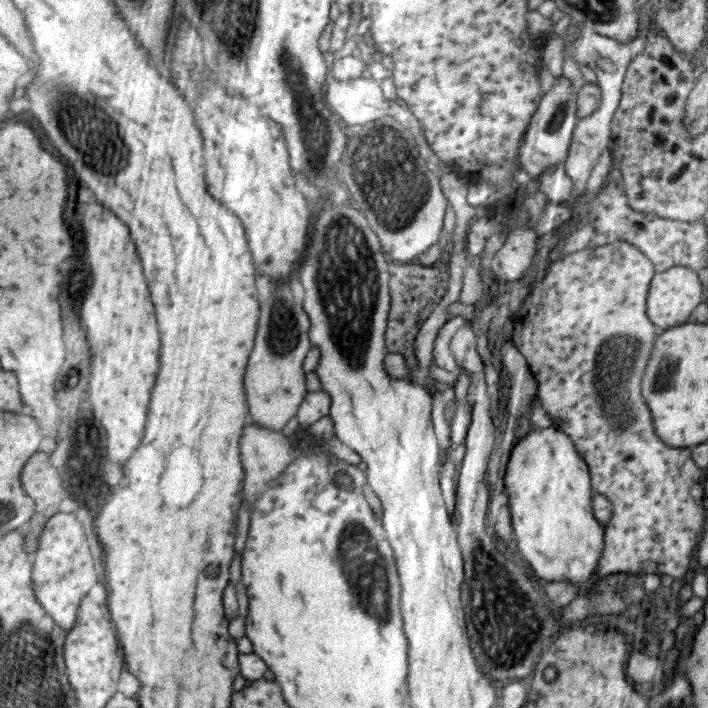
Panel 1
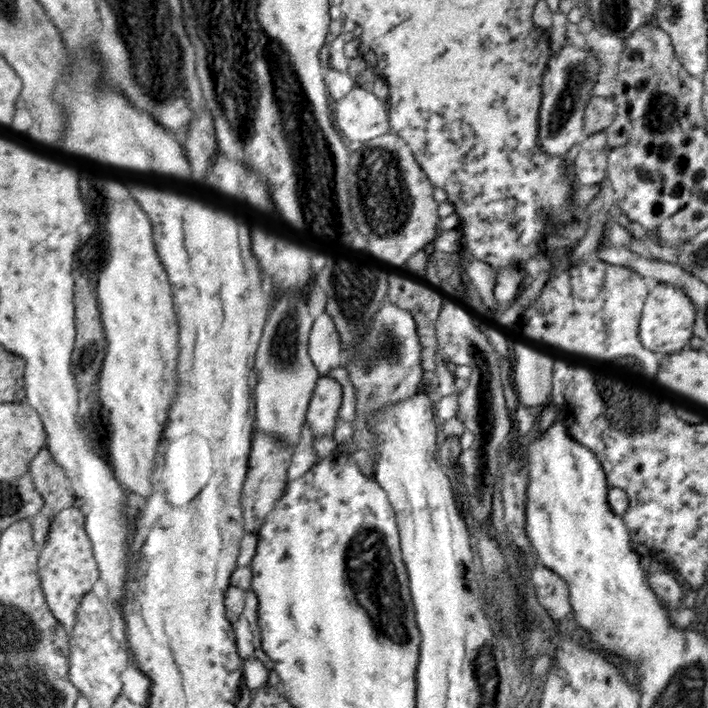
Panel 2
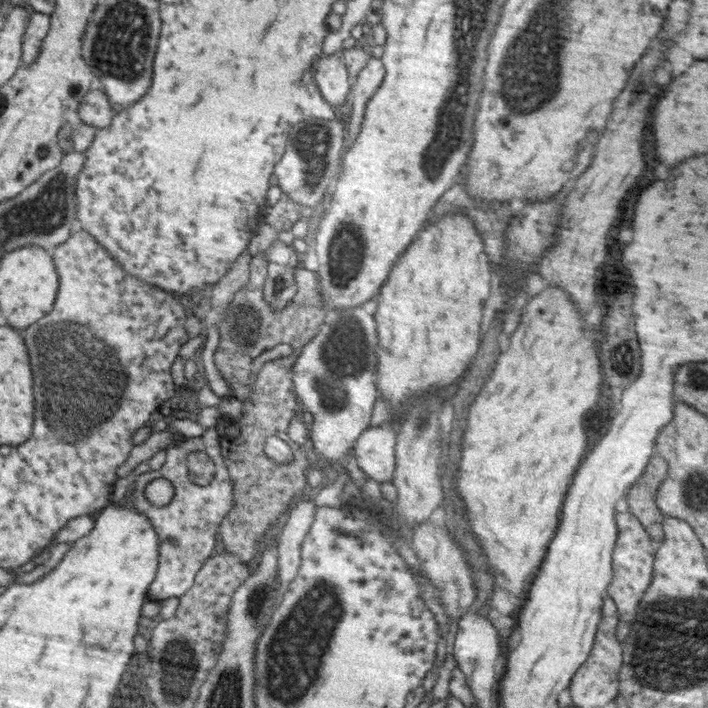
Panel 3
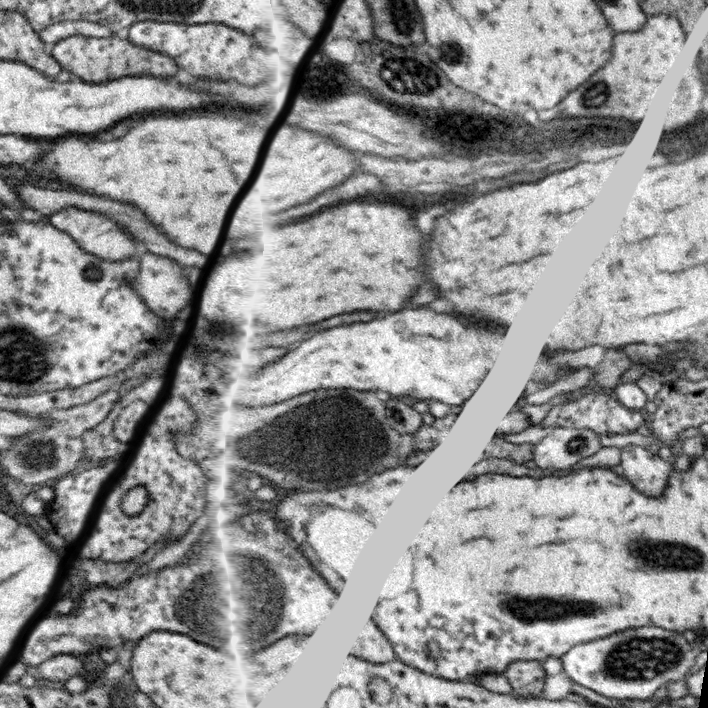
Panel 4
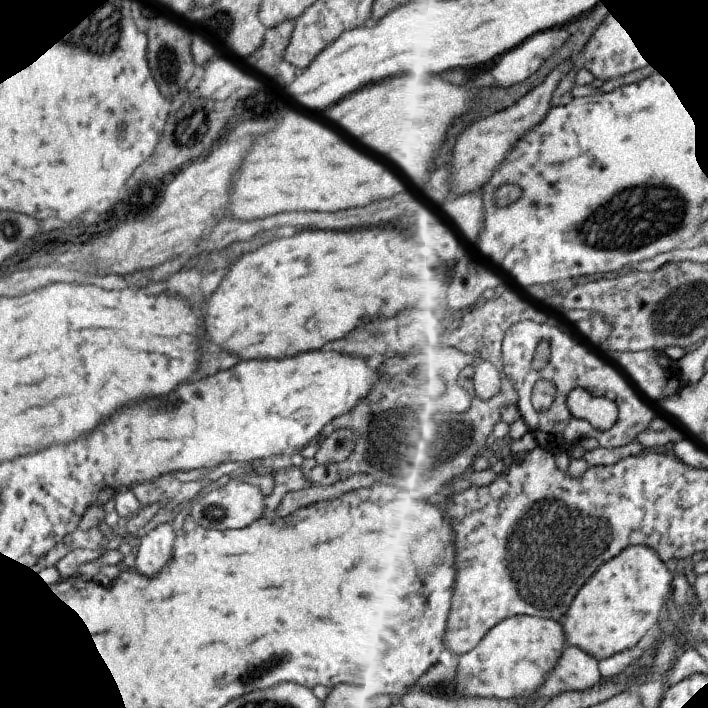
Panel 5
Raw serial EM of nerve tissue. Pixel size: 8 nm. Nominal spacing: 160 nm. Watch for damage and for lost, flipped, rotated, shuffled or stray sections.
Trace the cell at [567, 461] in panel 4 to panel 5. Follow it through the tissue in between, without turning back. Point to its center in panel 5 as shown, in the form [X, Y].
[235, 506]

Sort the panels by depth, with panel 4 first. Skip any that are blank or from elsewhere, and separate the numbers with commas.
4, 5, 3, 2, 1

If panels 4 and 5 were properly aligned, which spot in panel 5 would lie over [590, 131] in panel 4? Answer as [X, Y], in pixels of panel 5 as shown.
[42, 263]

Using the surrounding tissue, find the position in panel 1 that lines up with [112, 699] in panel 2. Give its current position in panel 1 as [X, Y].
[111, 702]

